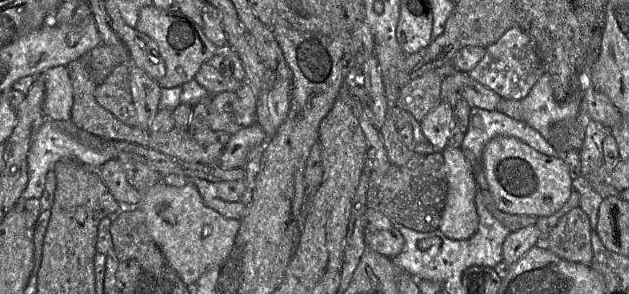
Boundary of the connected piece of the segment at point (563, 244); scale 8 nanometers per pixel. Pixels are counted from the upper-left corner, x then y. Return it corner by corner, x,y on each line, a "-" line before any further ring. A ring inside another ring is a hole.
580,206
571,209
560,218
543,246
564,260
590,266
593,249
588,215

